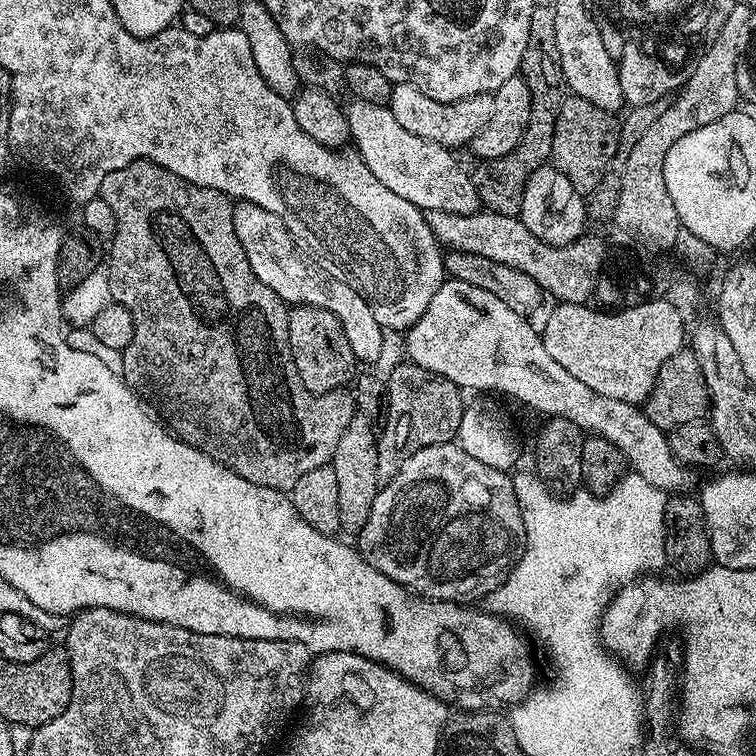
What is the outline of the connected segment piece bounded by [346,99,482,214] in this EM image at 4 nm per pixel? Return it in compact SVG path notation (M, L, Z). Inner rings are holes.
M357 99L351 103L346 108L351 141L356 142L355 151L382 186L417 206L441 208L454 214L481 211L482 201L476 181L456 161L457 153L453 149L418 138L418 134L410 134L410 130L398 126L398 118L394 118L391 107Z

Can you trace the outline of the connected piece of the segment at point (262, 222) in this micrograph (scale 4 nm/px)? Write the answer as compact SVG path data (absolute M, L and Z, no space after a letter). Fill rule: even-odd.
M242 200L232 209L232 221L234 234L238 234L238 242L242 242L242 250L250 262L250 268L260 282L270 286L270 290L278 294L278 298L283 300L285 305L309 304L312 308L325 308L332 312L342 322L344 333L350 342L350 350L356 355L357 361L376 360L383 354L385 329L380 327L378 318L374 318L374 310L359 288L347 279L339 280L326 269L319 268L303 252L305 249L284 225L282 218L278 218L278 214L262 210L262 206L249 200Z

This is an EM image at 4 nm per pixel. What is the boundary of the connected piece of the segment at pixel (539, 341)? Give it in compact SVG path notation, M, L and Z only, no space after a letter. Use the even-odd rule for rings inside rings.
M451 278L445 279L443 286L438 290L438 294L434 294L434 298L430 300L430 306L420 315L418 322L414 322L412 327L407 329L406 336L408 336L408 356L407 359L413 364L422 366L426 370L430 370L434 374L438 374L442 378L446 378L450 382L454 382L461 390L469 390L473 388L474 391L480 392L476 394L496 394L492 392L505 392L508 396L513 396L520 404L525 404L528 408L533 408L536 412L545 412L545 417L551 418L553 416L564 416L570 422L574 422L574 426L578 426L585 434L593 436L601 436L606 438L606 442L614 442L614 446L618 446L620 453L624 455L627 467L633 473L642 478L646 478L646 482L650 482L650 486L658 486L665 492L665 494L676 494L681 491L680 488L688 480L688 472L682 461L672 452L672 447L668 444L668 436L665 429L654 426L654 422L650 422L650 418L637 405L630 402L622 402L618 398L606 398L602 394L598 394L598 390L590 390L590 386L585 386L583 382L578 382L578 378L574 378L574 374L570 374L560 363L555 360L552 355L546 351L544 345L544 337L531 324L532 321L527 315L522 313L515 313L506 306L501 299L489 294L487 290L478 290L478 286L470 286L470 282L462 282L461 280L453 280Z

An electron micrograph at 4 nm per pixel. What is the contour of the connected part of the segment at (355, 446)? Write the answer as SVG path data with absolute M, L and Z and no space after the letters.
M359 414L352 417L350 426L346 426L342 438L338 438L338 446L330 463L338 481L338 522L341 533L360 533L362 526L366 526L366 518L370 518L370 506L374 506L376 493L382 487L378 478L377 439L377 429Z

